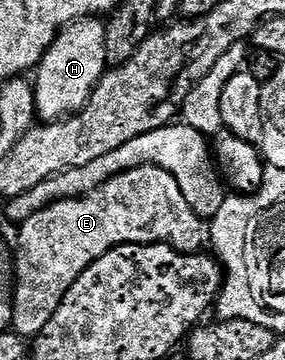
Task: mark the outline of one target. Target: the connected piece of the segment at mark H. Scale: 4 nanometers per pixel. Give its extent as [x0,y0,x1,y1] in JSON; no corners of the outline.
[33,17,109,123]

